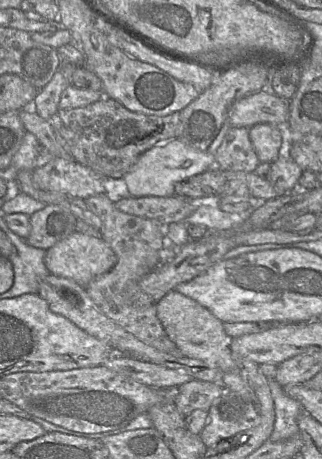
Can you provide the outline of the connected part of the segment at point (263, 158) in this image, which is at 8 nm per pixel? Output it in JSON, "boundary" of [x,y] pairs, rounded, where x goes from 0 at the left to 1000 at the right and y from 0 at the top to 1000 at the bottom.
{"boundary":[[[811,268],[773,279],[773,298],[789,327],[811,355],[845,355],[863,342],[882,338],[882,290],[876,305],[876,275]]]}

